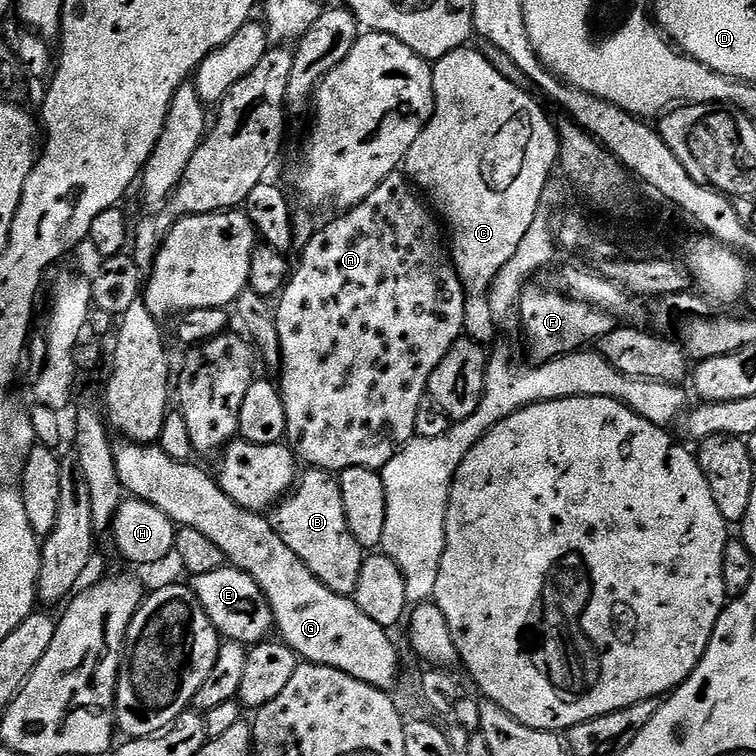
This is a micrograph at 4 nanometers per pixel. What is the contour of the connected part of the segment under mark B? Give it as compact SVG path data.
M309 467L307 471L297 479L294 490L271 509L272 529L327 588L339 596L351 597L356 590L358 570L362 570L365 549L346 526L339 479L322 468Z

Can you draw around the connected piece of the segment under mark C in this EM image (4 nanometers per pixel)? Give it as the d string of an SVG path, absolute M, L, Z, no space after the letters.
M472 46L456 48L432 64L432 89L436 95L436 108L414 146L410 146L402 168L446 225L452 264L464 282L467 339L488 346L498 332L498 325L490 316L489 284L513 257L526 230L541 211L544 189L550 183L548 175L552 168L554 172L560 158L560 138L556 134L556 124L548 121L531 91L502 78L502 74L486 62L483 51L476 49L475 52Z

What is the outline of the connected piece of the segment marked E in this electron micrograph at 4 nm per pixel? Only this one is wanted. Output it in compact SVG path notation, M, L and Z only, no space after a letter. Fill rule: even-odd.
M225 566L210 570L210 574L195 577L190 587L196 593L202 610L206 610L210 622L224 640L237 640L239 644L255 646L269 639L274 628L272 613L268 610L268 602L261 594L260 587L253 582L250 574Z

